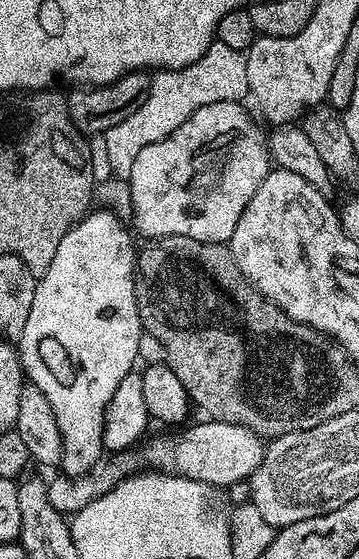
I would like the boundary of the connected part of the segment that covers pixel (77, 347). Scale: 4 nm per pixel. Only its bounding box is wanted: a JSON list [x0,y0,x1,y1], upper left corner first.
[19,209,143,475]

